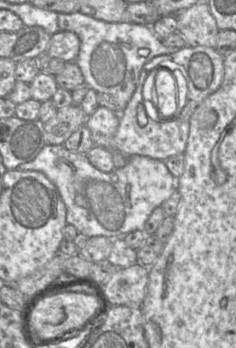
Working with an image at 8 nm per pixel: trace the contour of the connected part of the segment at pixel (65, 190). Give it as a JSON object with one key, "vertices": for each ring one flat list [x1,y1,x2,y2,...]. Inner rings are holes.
{"vertices":[[45,145,32,161,23,163,16,169,42,172,59,191,66,206,66,223,73,225,79,233,89,238,105,236,115,239,136,230,144,230,144,224,152,211,161,207,176,188,176,178,170,173,163,160,131,155,124,167,103,172,90,163,86,154,70,151,64,145]]}

